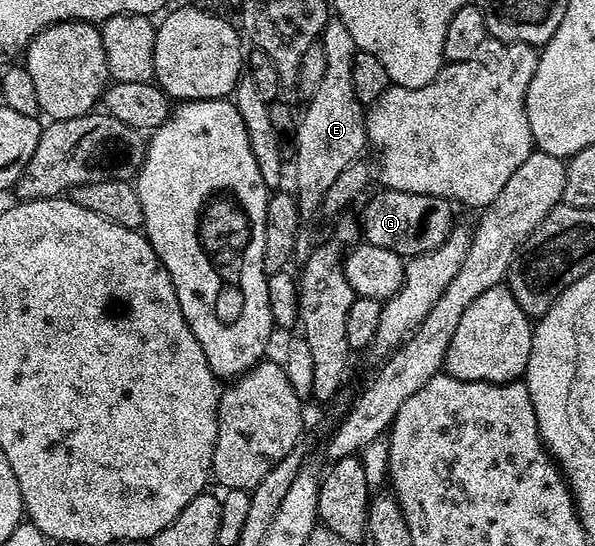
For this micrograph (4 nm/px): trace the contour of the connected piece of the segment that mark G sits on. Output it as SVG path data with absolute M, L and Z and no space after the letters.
M384 189L377 197L370 198L364 209L363 240L374 247L386 247L386 251L394 251L401 259L429 253L452 233L452 208L453 202L447 197Z

